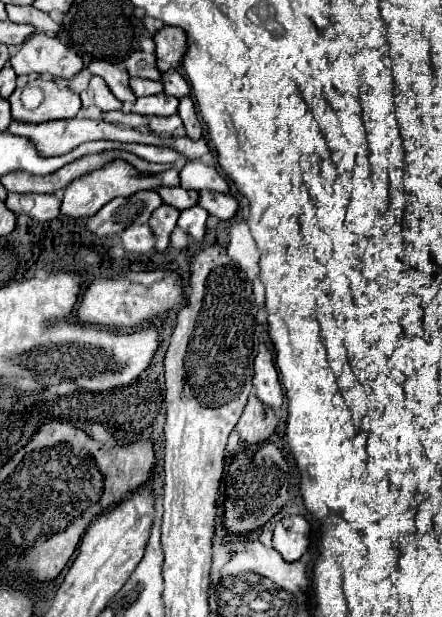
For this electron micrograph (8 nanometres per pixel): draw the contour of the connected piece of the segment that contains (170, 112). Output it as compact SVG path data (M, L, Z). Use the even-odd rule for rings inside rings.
M166 94L136 98L132 112L144 116L174 116L178 112L178 98Z

